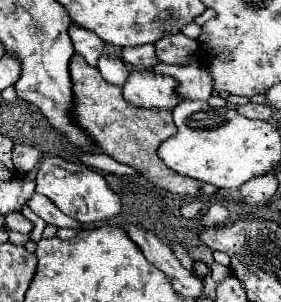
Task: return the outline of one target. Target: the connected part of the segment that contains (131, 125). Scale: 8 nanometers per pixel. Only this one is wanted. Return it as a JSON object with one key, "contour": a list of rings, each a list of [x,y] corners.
{"contour":[[[74,55],[70,61],[72,89],[74,89],[74,119],[80,127],[98,143],[98,147],[114,157],[116,161],[134,167],[146,181],[156,187],[162,187],[170,193],[190,195],[190,197],[206,197],[214,195],[218,189],[206,185],[202,181],[194,181],[190,177],[182,177],[162,163],[158,157],[158,147],[176,133],[176,125],[172,121],[170,111],[146,111],[126,103],[122,97],[122,87],[112,85],[102,79],[96,67],[90,67],[80,55]]]}

